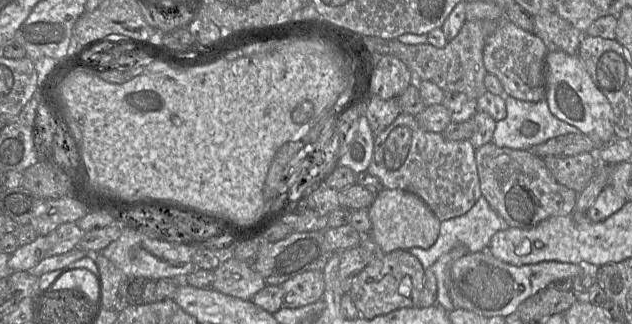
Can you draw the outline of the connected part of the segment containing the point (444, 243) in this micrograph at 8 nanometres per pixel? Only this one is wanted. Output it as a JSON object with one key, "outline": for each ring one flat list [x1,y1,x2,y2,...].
{"outline":[[482,195,465,214,441,221,439,236,431,247,426,249,412,247,408,251,420,260,425,270,430,268,439,257,458,245,464,245,470,253,488,251,493,235,509,227,508,223,490,207]]}

